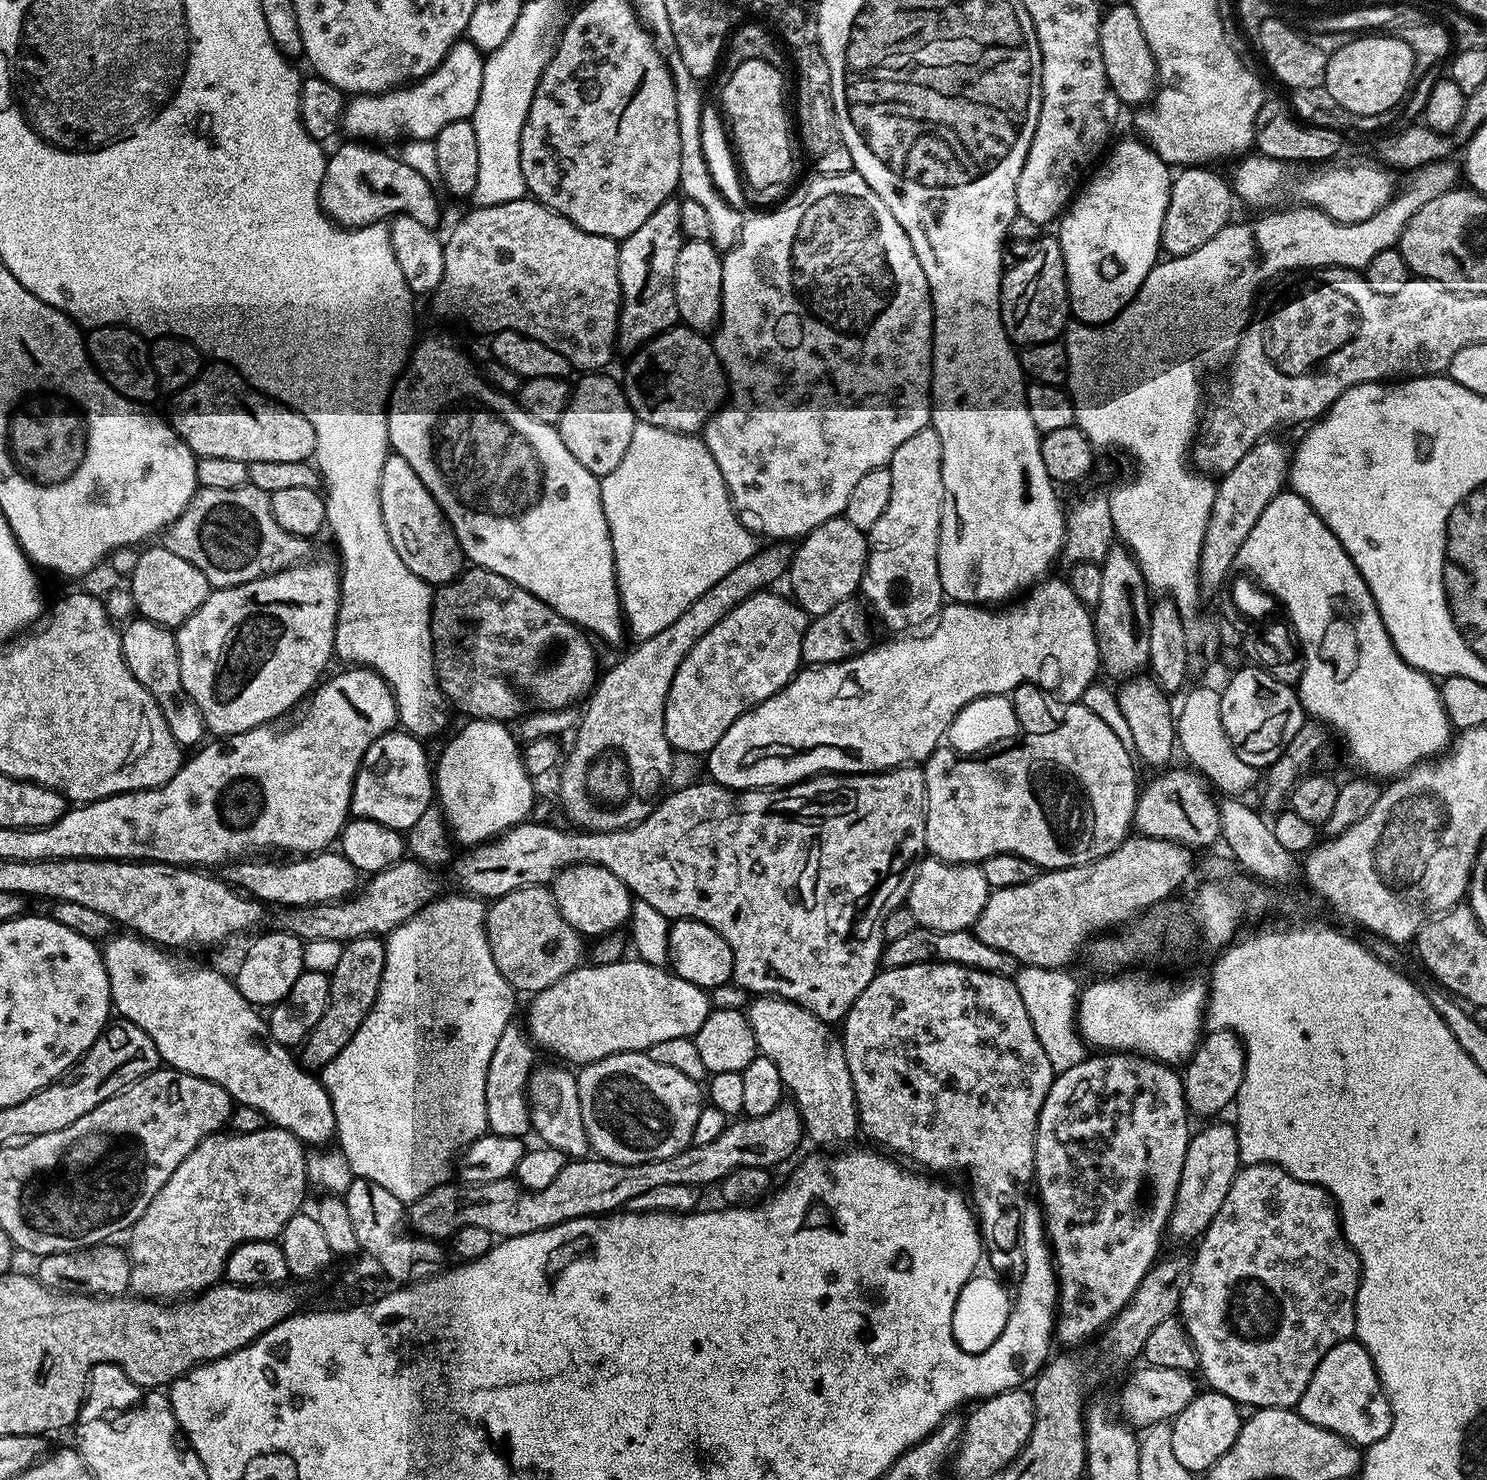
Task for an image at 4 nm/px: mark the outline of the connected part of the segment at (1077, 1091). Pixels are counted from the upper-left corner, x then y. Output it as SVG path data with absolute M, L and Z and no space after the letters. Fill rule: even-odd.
M1108 1052L1092 1055L1078 1062L1078 1066L1070 1066L1070 1070L1059 1073L1053 1079L1050 1090L1046 1094L1046 1102L1042 1102L1034 1146L1034 1162L1036 1163L1034 1188L1040 1191L1038 1204L1042 1209L1044 1227L1056 1266L1058 1303L1054 1309L1054 1336L1059 1343L1061 1340L1064 1344L1084 1344L1091 1336L1096 1336L1099 1332L1101 1335L1110 1321L1130 1303L1132 1295L1136 1293L1140 1283L1161 1255L1160 1243L1163 1242L1164 1236L1166 1240L1168 1219L1172 1217L1178 1182L1182 1178L1182 1162L1186 1158L1190 1139L1190 1131L1188 1132L1190 1113L1188 1105L1184 1102L1184 1081L1175 1067L1162 1064L1152 1059L1151 1056L1141 1056L1135 1052Z

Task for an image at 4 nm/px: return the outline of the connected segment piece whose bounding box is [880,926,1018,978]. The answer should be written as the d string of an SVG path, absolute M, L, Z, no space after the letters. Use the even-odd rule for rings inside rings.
M917 926L903 938L894 938L884 945L880 956L884 968L901 968L902 966L918 966L919 964L961 964L967 968L977 968L983 972L993 972L999 976L1015 977L1018 971L1018 961L1006 950L994 950L994 946L986 946L975 931L943 932Z

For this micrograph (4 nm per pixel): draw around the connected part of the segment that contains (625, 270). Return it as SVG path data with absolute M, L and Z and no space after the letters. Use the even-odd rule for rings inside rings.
M673 198L662 202L634 234L625 240L619 241L620 253L618 254L618 282L620 283L620 326L618 329L618 344L621 349L635 350L648 343L661 332L677 327L680 315L678 302L674 294L674 265L678 259L678 250L683 246L684 232L680 229L682 224L682 210L680 200Z

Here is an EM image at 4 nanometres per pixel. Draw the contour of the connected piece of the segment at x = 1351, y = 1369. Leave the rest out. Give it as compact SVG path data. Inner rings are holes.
M1355 1338L1338 1342L1338 1346L1318 1362L1295 1411L1306 1418L1306 1422L1314 1422L1314 1426L1322 1426L1322 1430L1330 1430L1357 1446L1371 1446L1386 1438L1393 1417L1374 1362Z

